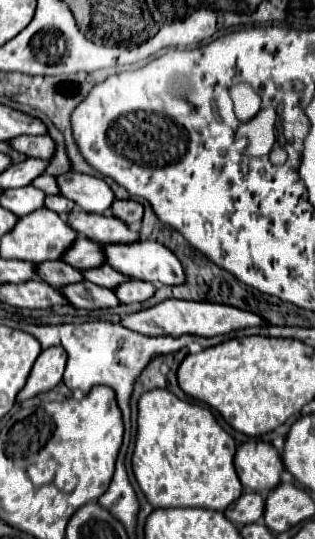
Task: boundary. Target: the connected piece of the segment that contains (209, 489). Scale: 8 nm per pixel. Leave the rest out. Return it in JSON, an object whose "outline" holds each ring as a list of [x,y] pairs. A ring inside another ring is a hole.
{"outline":[[[168,390],[142,394],[132,468],[154,508],[210,508],[224,512],[242,494],[234,454],[234,438],[222,430],[210,410],[188,404]]]}

